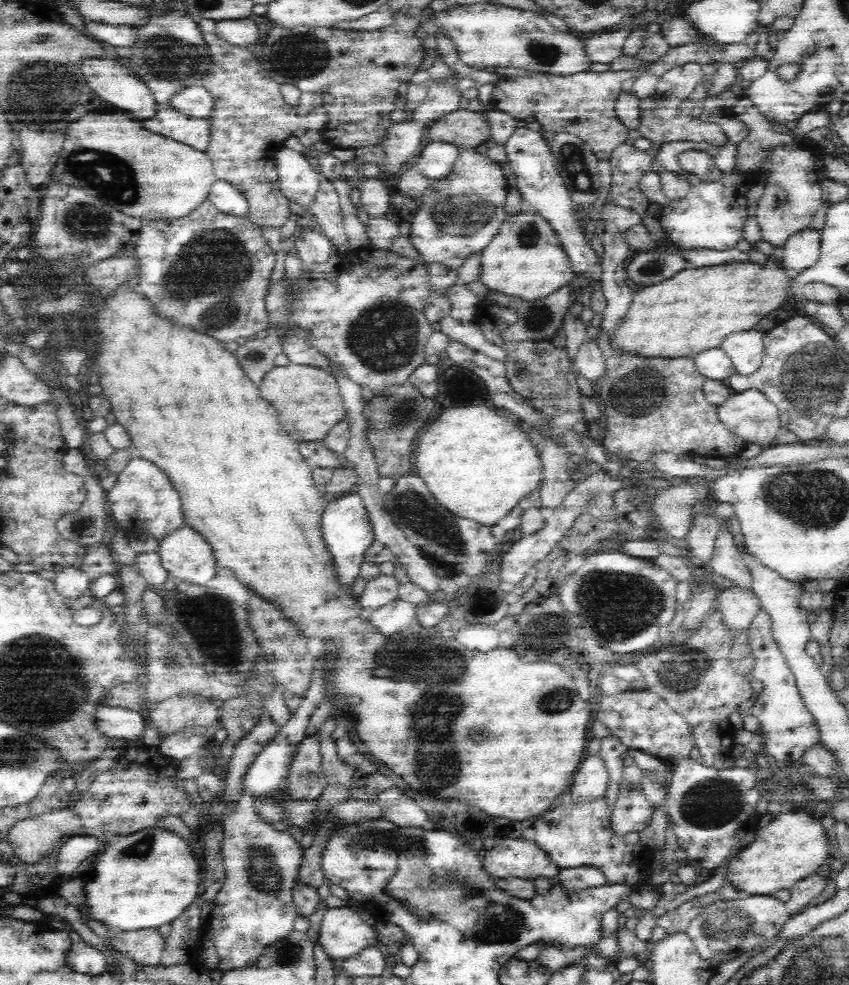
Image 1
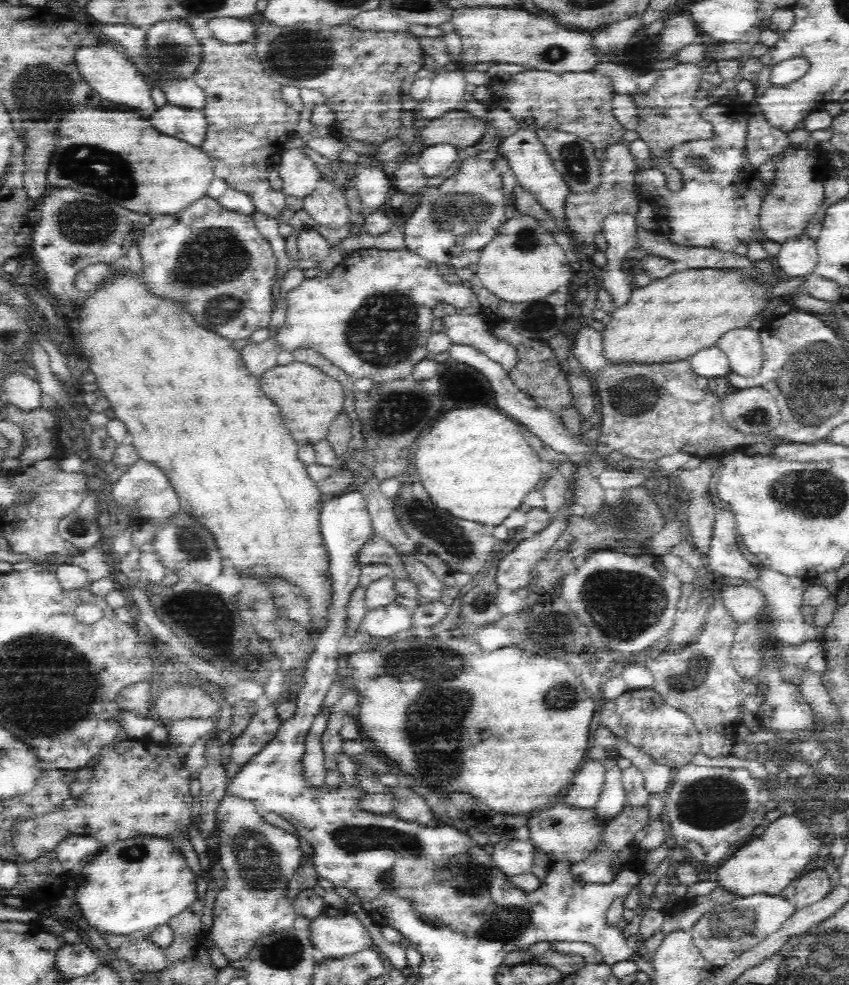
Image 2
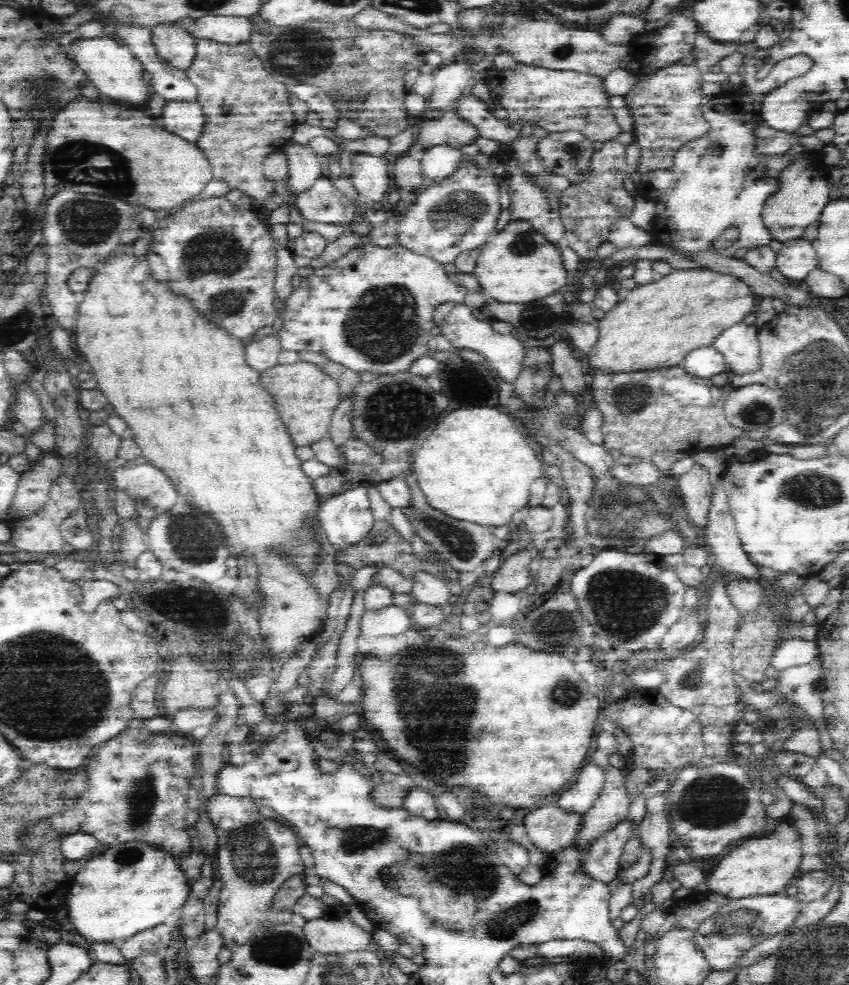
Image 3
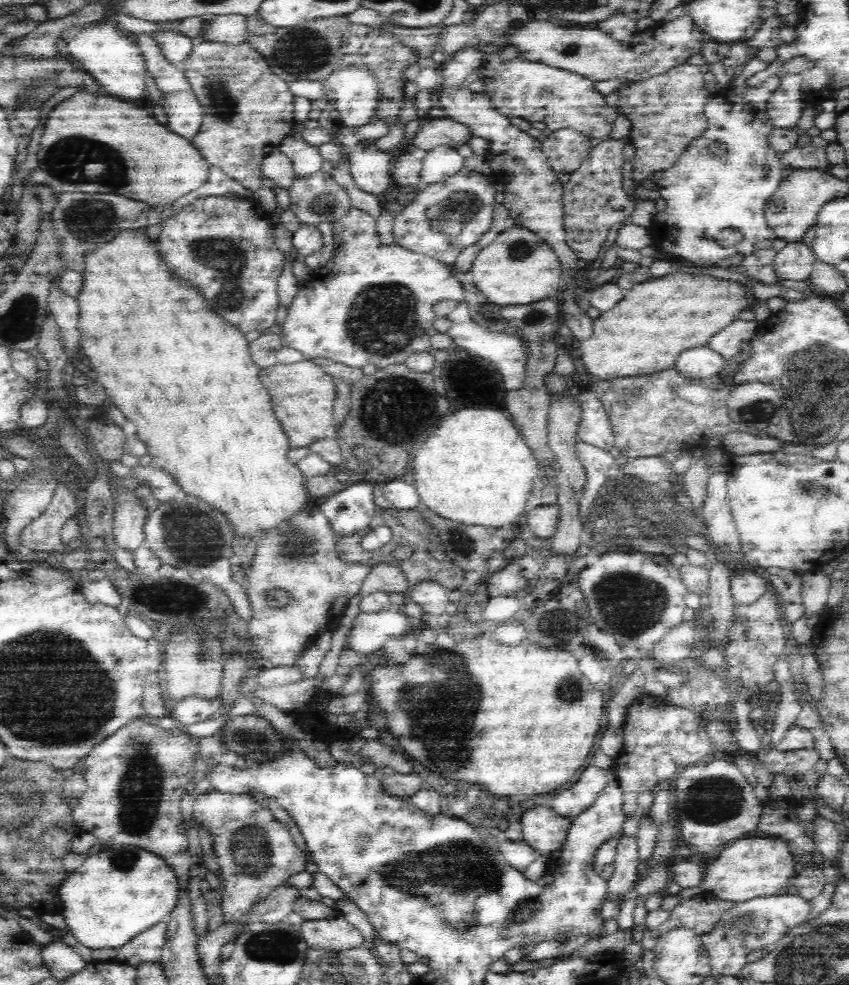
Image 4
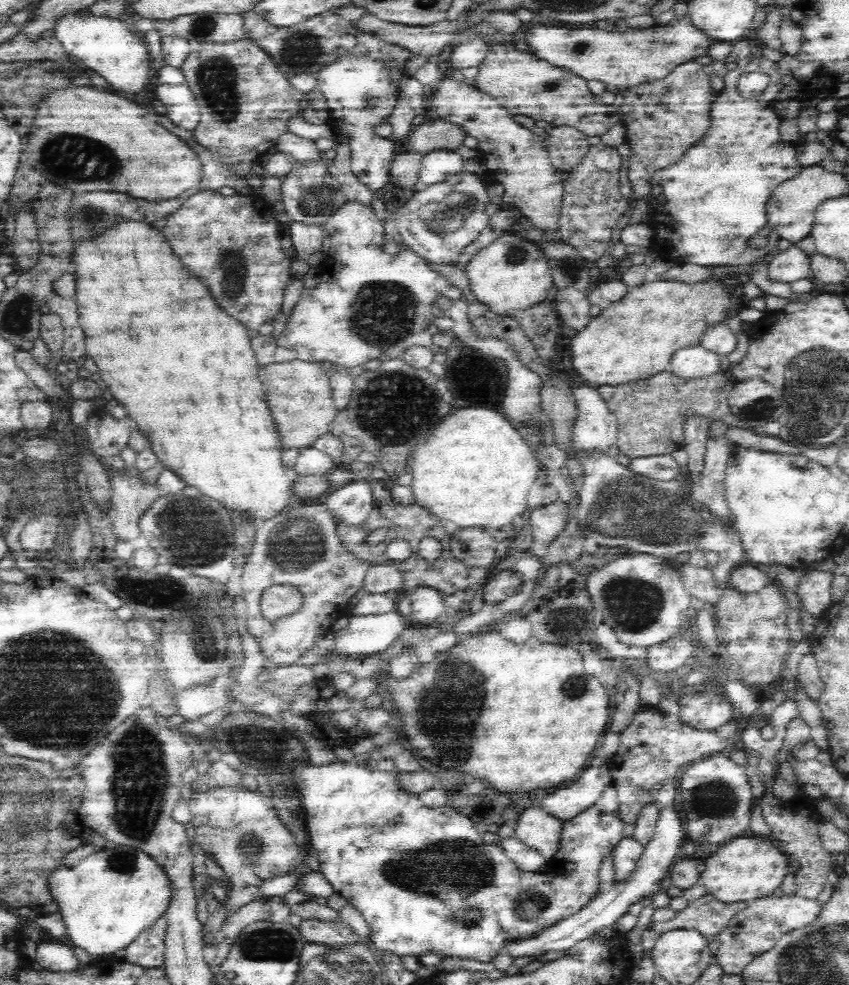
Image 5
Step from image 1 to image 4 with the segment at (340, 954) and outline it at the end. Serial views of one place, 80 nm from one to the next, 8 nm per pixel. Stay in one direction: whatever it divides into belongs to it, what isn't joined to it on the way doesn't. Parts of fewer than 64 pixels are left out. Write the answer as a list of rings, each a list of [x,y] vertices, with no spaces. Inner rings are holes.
[[[340,915],[330,919],[307,920],[299,927],[309,948],[339,953],[348,948],[358,948],[366,942],[360,932]]]

